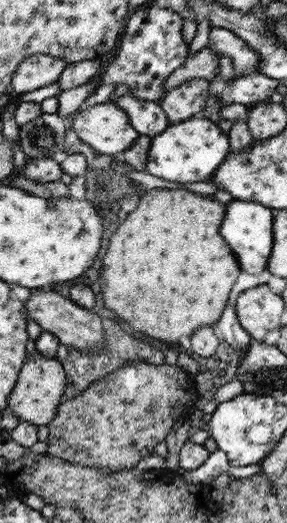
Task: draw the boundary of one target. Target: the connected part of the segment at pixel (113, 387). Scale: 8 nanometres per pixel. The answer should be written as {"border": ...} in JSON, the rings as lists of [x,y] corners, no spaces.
{"border":[[[127,363],[92,382],[80,396],[64,397],[56,416],[47,424],[49,435],[45,454],[86,467],[108,467],[112,472],[130,469],[145,456],[154,454],[156,444],[165,440],[178,420],[190,419],[196,398],[194,376],[177,364]]]}

